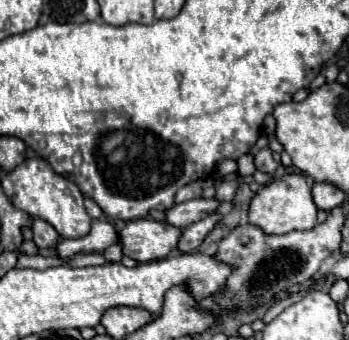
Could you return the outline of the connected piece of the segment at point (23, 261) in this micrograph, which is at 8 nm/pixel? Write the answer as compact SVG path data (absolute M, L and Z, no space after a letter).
M20 254L18 256L18 268L34 268L34 270L46 270L50 266L58 266L62 264L60 258L52 258L52 256L42 256L42 254L36 254L36 256L26 256L26 254Z

